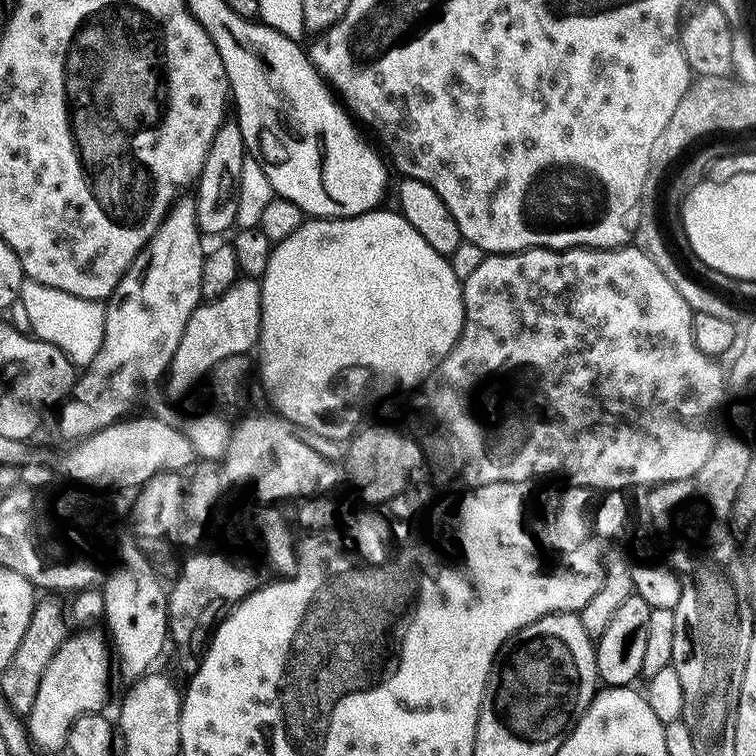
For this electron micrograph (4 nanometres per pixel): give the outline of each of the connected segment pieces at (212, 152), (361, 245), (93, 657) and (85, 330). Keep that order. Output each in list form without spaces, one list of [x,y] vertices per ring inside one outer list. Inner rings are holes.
[[[225,119],[218,134],[214,134],[214,142],[206,154],[206,162],[194,185],[196,218],[200,231],[205,237],[216,236],[219,232],[224,231],[227,233],[235,225],[239,182],[242,180],[242,162],[245,155],[246,149],[239,124],[236,123],[235,119]]]
[[[373,210],[360,216],[305,219],[304,224],[298,226],[294,234],[290,234],[290,238],[273,247],[270,262],[266,262],[266,270],[260,280],[262,322],[258,345],[259,379],[268,388],[271,403],[280,407],[277,408],[279,415],[337,442],[347,441],[361,427],[367,408],[382,403],[387,396],[392,396],[403,388],[416,388],[431,372],[433,375],[439,369],[440,361],[446,358],[454,346],[464,325],[462,281],[451,269],[449,257],[438,254],[438,250],[434,250],[434,246],[430,246],[430,242],[426,242],[426,238],[422,238],[422,234],[418,234],[418,230],[414,230],[414,226],[410,226],[410,222],[406,222],[399,211],[384,211]]]
[[[84,626],[76,633],[65,635],[64,641],[58,646],[58,650],[54,654],[54,658],[50,658],[50,664],[46,666],[46,672],[42,674],[42,682],[38,682],[38,694],[34,697],[34,706],[26,714],[26,727],[28,730],[28,738],[33,749],[41,748],[44,752],[64,752],[68,746],[68,734],[70,732],[70,726],[78,719],[79,716],[86,716],[89,714],[96,714],[101,711],[100,708],[108,700],[108,664],[110,668],[110,641],[103,631],[100,632],[96,629],[96,626]]]
[[[25,277],[18,297],[19,307],[30,324],[29,329],[37,339],[58,346],[77,367],[84,368],[101,349],[105,338],[105,305],[99,300],[76,298],[62,290],[42,286]]]

